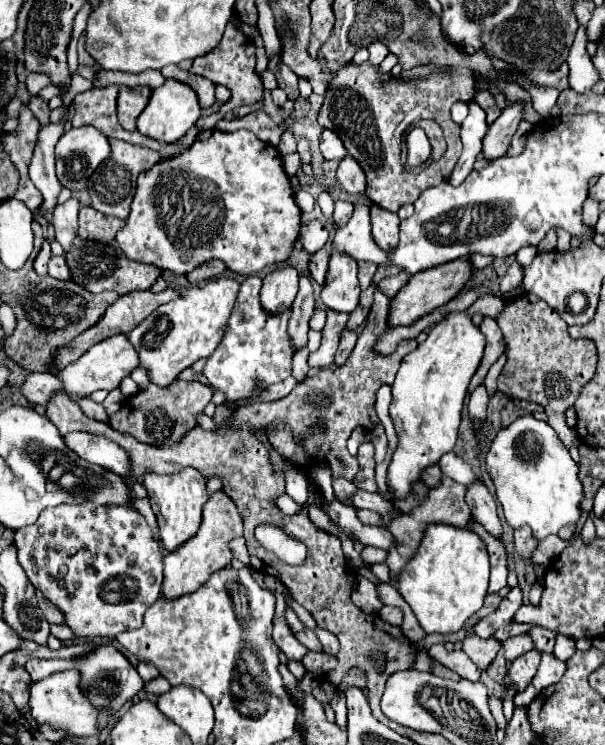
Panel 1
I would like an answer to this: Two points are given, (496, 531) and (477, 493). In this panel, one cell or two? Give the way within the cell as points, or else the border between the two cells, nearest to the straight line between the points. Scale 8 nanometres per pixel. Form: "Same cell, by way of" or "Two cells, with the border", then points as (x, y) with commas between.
Same cell, by way of (484, 512)

